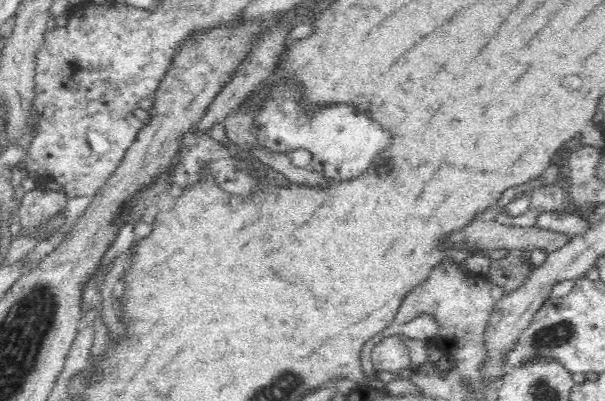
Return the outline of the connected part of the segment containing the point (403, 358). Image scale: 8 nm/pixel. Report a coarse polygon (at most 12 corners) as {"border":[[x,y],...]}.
{"border":[[402,335],[381,338],[370,358],[380,376],[412,371]]}

